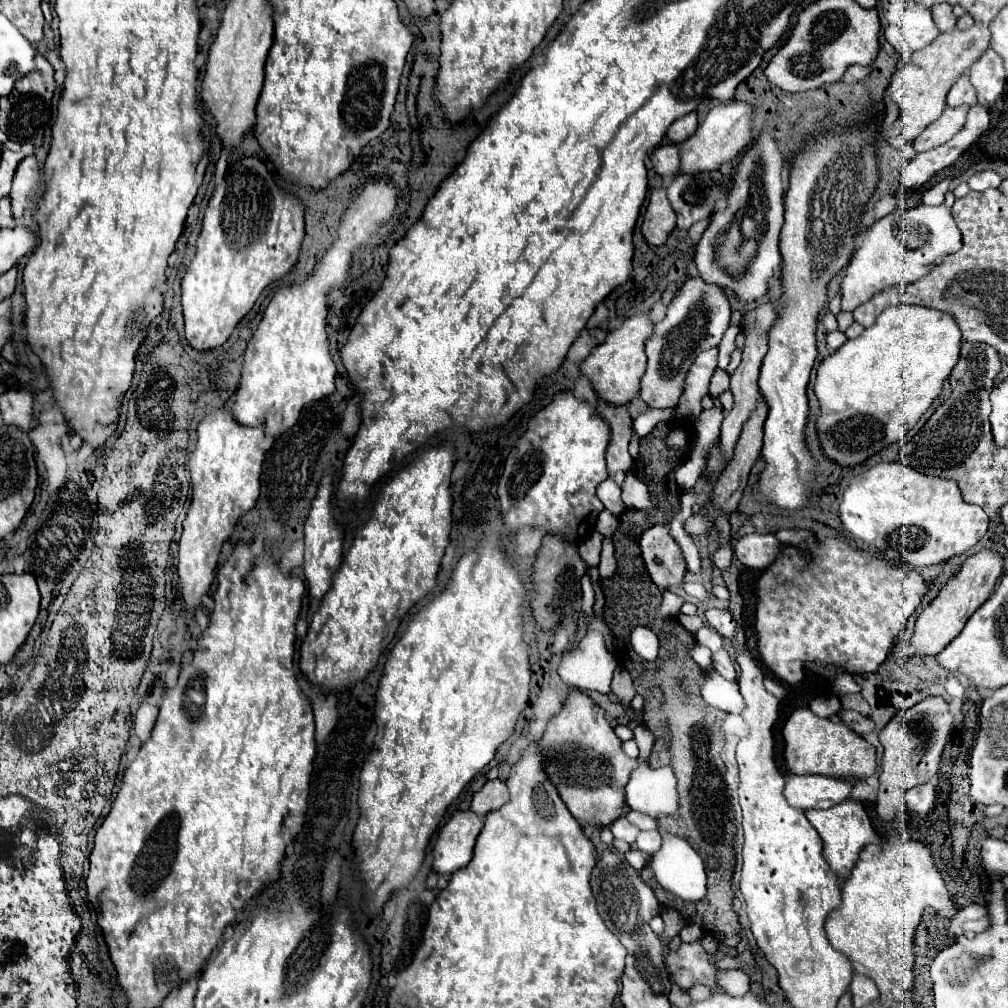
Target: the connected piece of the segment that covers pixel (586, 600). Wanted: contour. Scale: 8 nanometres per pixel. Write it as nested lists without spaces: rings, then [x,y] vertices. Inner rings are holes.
[[[586,571],[586,575],[582,577],[582,611],[584,611],[586,615],[590,615],[592,605],[594,605],[594,587],[592,587],[590,573]]]

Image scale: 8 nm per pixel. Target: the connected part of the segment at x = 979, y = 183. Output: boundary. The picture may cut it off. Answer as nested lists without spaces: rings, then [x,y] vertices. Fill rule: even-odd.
[[[982,171],[982,173],[974,173],[970,179],[968,179],[968,187],[972,191],[986,191],[990,187],[998,187],[1002,183],[1000,175],[994,173],[994,171]]]

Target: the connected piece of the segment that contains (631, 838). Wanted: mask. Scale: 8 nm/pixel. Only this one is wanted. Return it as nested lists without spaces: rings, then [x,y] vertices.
[[[624,815],[618,817],[618,819],[610,825],[610,829],[612,829],[614,837],[618,837],[618,839],[626,839],[628,843],[634,843],[636,837],[638,837],[638,833],[640,833],[640,829],[638,829],[636,825],[628,823],[628,819],[626,819]]]

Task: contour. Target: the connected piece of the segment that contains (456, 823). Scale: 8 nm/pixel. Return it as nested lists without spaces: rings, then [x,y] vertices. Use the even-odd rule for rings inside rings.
[[[456,811],[438,833],[436,845],[432,849],[432,869],[440,875],[452,875],[454,871],[466,867],[472,859],[474,843],[482,831],[482,825],[482,817],[474,811]]]

